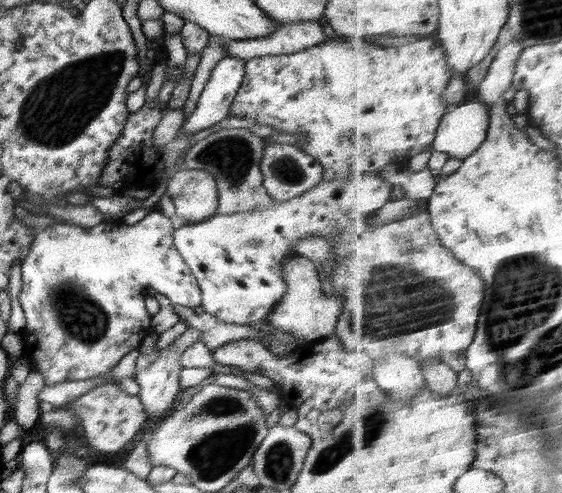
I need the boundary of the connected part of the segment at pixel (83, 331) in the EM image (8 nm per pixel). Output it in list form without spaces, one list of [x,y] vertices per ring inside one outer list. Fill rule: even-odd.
[[[149,210],[149,213],[134,225],[128,225],[123,220],[118,221],[118,223],[108,223],[108,221],[103,220],[94,227],[80,227],[80,225],[57,221],[35,234],[34,242],[30,246],[30,252],[22,260],[22,265],[20,266],[22,290],[18,295],[18,300],[24,311],[26,324],[25,328],[20,330],[19,333],[21,333],[24,343],[26,343],[24,356],[29,358],[28,362],[31,363],[35,371],[43,374],[47,386],[59,384],[60,382],[87,380],[103,376],[114,369],[125,354],[140,346],[144,337],[152,331],[152,317],[148,314],[144,305],[145,297],[148,295],[147,286],[154,288],[156,292],[163,295],[166,294],[172,305],[188,306],[188,308],[193,309],[201,306],[202,290],[200,290],[196,278],[194,278],[190,268],[188,268],[188,265],[181,257],[179,250],[174,246],[174,230],[172,220],[169,217],[166,217],[160,210]]]

